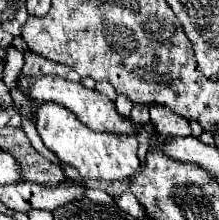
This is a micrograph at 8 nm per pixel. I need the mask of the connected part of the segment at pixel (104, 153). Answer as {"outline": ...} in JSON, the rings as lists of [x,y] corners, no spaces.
{"outline":[[[45,103],[37,111],[37,131],[47,149],[51,149],[61,161],[69,163],[79,171],[83,179],[97,181],[115,181],[133,175],[139,169],[138,139],[136,137],[117,137],[115,135],[99,135],[89,127],[83,127],[71,111],[59,107],[57,103]]]}

